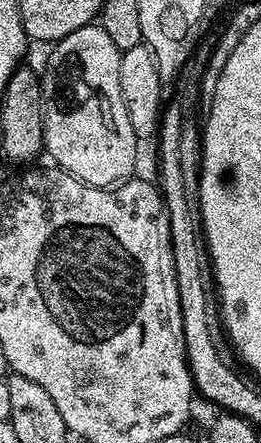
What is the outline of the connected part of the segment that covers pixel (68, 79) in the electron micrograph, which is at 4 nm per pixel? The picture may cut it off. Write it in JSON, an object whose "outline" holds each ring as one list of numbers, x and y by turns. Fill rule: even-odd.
{"outline":[[92,23,65,35,60,41,54,42,51,54,47,57,47,66,41,69,41,84,43,87,43,147,46,156,51,156,56,166,71,173,79,181,84,181,86,185,95,185,98,189,114,187,130,178,135,171,135,163,140,160,139,145,140,138,135,136,133,123,129,123,129,111,125,111,125,99,121,95,121,79,119,78,119,58,121,51,109,35,105,35,103,26,98,23]]}

